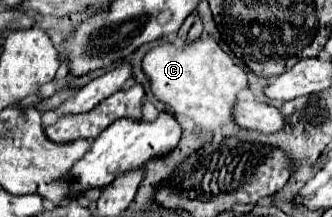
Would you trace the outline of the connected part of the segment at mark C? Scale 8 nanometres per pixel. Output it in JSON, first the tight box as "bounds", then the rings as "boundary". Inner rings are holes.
{"bounds":[142,35,248,137],"boundary":[[[202,35],[182,47],[176,47],[174,43],[152,47],[142,59],[142,71],[150,79],[150,91],[154,97],[174,115],[190,117],[196,127],[208,133],[222,129],[222,135],[228,137],[238,131],[230,111],[236,95],[248,87],[248,73],[228,53],[224,53],[212,37]]]}

